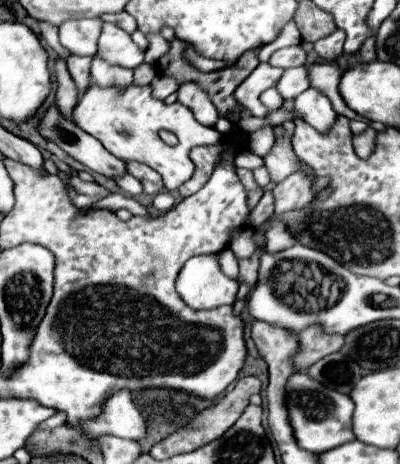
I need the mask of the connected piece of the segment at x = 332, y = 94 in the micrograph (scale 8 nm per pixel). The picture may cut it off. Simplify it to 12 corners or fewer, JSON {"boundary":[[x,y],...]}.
{"boundary":[[335,64],[307,68],[311,86],[321,90],[337,114],[351,120],[357,116],[341,100],[341,68]]}

